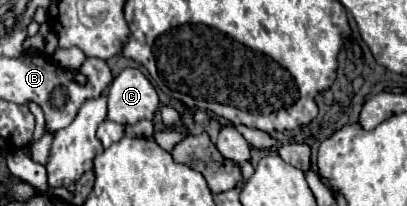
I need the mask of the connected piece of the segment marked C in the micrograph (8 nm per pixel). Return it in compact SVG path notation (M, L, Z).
M125 68L109 86L109 114L107 118L119 124L135 124L139 120L151 120L159 96L153 84L137 68Z

